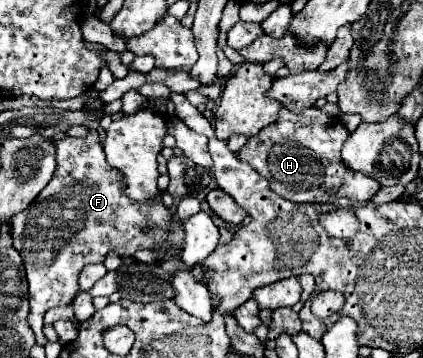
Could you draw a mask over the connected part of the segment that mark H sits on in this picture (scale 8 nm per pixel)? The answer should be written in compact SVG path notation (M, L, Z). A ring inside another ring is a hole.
M282 108L278 120L272 126L252 136L236 154L242 162L248 162L256 172L268 178L270 188L292 202L328 202L332 196L348 196L358 202L368 202L380 184L368 174L352 174L344 162L340 162L340 150L348 140L346 126L328 116L320 108L308 108L300 114Z

